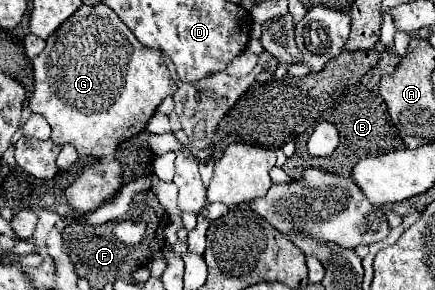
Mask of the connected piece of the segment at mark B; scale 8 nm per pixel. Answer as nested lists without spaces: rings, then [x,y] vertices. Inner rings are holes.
[[[379,49],[369,51],[341,51],[323,71],[305,77],[283,77],[271,79],[267,83],[253,83],[251,89],[235,103],[235,107],[219,123],[213,143],[213,159],[221,157],[223,149],[235,141],[261,145],[261,147],[281,147],[287,141],[295,141],[295,155],[287,159],[283,169],[287,173],[297,173],[305,167],[319,167],[333,173],[349,175],[353,165],[367,157],[389,153],[393,149],[403,149],[403,143],[395,135],[395,129],[387,115],[387,105],[379,95],[377,87],[359,87],[365,73],[377,65],[381,53]],[[329,121],[339,131],[339,145],[329,157],[311,157],[307,153],[307,139],[315,125]]]

